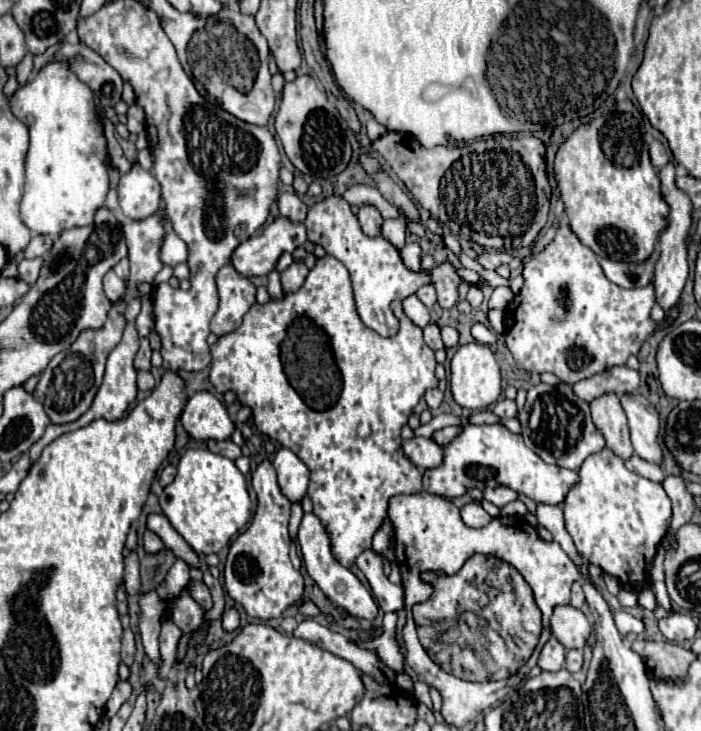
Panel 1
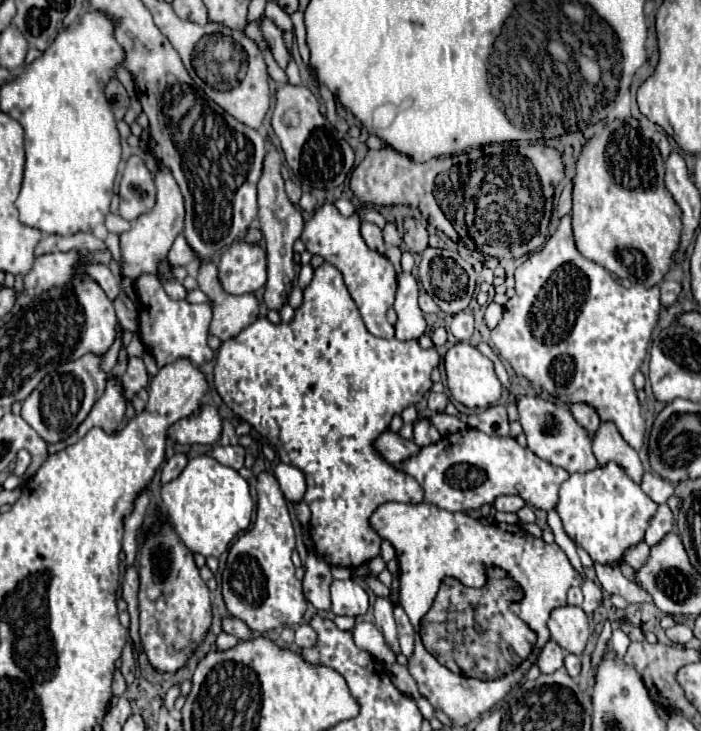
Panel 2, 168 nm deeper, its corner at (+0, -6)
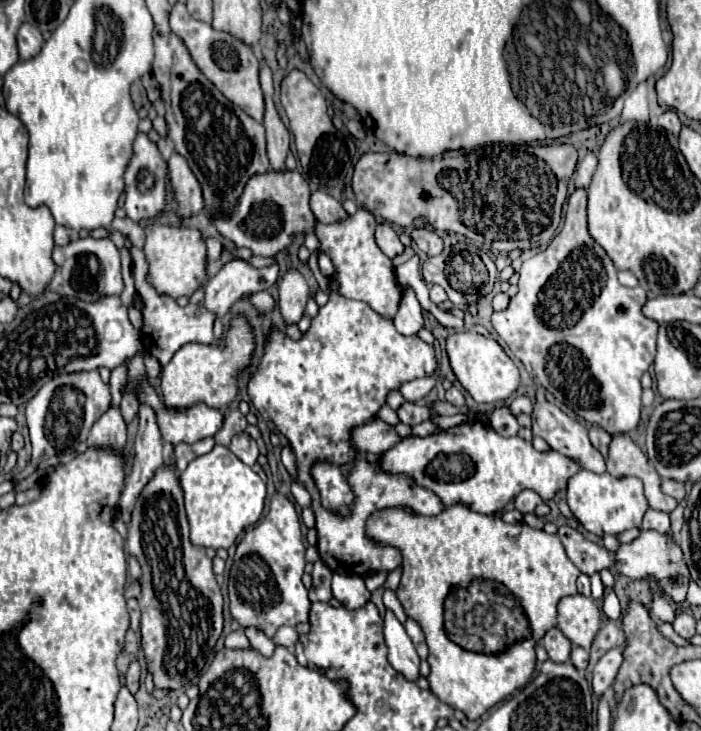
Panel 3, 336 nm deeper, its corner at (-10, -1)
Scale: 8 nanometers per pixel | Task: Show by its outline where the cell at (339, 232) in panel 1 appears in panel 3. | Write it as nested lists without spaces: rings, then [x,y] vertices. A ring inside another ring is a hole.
[[[360,208],[354,216],[342,222],[316,224],[314,232],[320,240],[320,250],[326,252],[334,262],[336,268],[334,280],[338,284],[338,292],[344,298],[354,298],[370,304],[384,318],[394,318],[402,298],[402,290],[396,282],[390,258],[374,242],[374,230],[376,230],[374,216],[368,210]]]

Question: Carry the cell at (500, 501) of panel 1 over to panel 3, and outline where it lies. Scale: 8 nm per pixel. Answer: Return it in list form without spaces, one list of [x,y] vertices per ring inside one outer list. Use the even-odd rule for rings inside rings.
[[[522,490],[516,496],[516,502],[514,502],[516,510],[520,510],[522,514],[532,514],[538,504],[542,504],[542,498],[536,492],[532,492],[532,490]]]

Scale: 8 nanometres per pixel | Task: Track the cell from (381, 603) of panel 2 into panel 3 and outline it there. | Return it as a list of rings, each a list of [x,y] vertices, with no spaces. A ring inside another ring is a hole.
[[[390,610],[384,616],[384,636],[386,636],[386,646],[388,646],[388,662],[406,680],[416,682],[420,678],[420,672],[418,672],[420,658],[404,626],[396,620],[396,616]]]

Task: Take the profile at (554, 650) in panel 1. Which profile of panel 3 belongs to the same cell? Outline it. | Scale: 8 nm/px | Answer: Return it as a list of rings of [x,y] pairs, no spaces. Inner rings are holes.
[[[550,628],[544,634],[542,642],[544,642],[544,648],[546,648],[550,660],[554,660],[554,662],[566,662],[570,658],[572,644],[570,644],[570,640],[558,628]]]

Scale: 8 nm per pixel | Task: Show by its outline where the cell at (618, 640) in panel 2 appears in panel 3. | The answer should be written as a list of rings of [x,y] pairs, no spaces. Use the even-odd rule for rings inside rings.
[[[624,646],[614,648],[614,650],[606,652],[606,654],[598,660],[598,664],[596,664],[596,668],[594,668],[594,676],[592,676],[592,690],[594,690],[594,694],[596,694],[598,698],[602,698],[602,694],[604,694],[604,692],[610,688],[610,684],[614,682],[614,678],[616,678],[616,674],[618,674],[618,668],[620,668],[620,664],[622,664],[622,650],[624,650]]]

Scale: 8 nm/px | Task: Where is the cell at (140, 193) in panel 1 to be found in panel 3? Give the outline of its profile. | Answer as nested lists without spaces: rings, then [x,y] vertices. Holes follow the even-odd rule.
[[[138,134],[138,138],[134,140],[134,156],[128,162],[128,168],[124,172],[124,184],[126,184],[124,210],[128,218],[138,222],[144,218],[154,218],[158,212],[162,212],[166,204],[166,194],[168,194],[166,182],[168,182],[168,166],[160,156],[158,146],[146,134]]]

